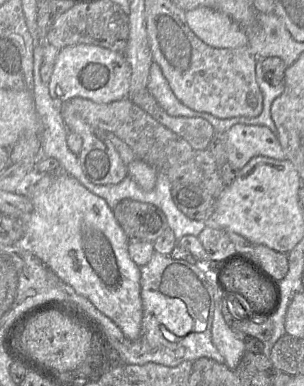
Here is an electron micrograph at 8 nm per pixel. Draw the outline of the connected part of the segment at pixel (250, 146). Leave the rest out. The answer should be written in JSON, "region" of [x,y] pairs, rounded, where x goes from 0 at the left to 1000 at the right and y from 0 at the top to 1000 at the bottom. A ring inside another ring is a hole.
{"region":[[[766,324],[743,342],[743,391],[750,420],[783,440],[842,404],[941,412],[911,350],[859,324]]]}

